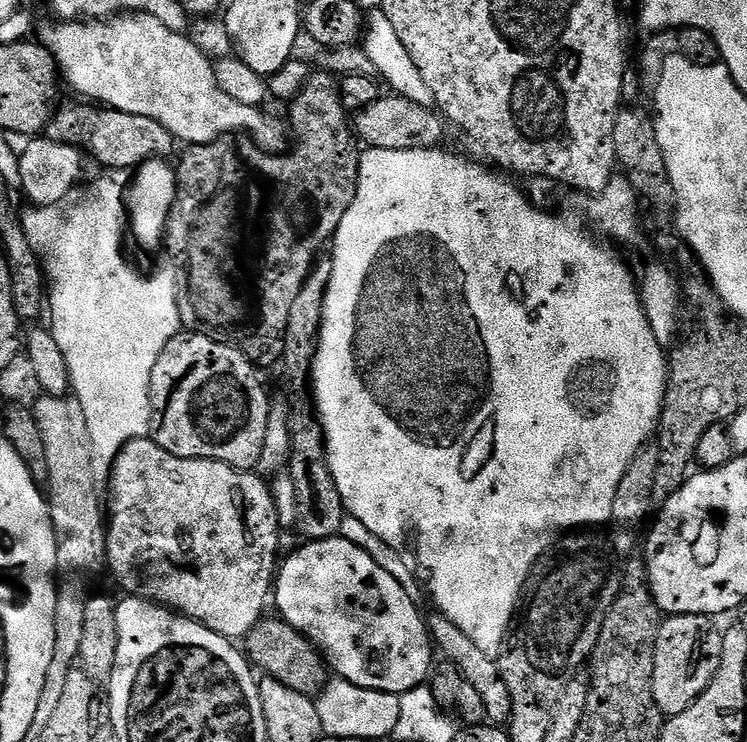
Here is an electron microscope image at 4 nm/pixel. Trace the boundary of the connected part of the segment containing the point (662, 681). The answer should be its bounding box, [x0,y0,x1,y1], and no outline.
[652,616,722,717]

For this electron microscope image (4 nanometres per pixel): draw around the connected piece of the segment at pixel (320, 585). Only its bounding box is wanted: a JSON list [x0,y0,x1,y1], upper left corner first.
[274,535,434,694]

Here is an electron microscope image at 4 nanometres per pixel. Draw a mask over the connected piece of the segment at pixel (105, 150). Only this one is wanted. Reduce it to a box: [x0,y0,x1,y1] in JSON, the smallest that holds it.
[46,102,178,170]

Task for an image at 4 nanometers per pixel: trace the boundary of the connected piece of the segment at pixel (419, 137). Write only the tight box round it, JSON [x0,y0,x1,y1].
[354,95,446,150]

